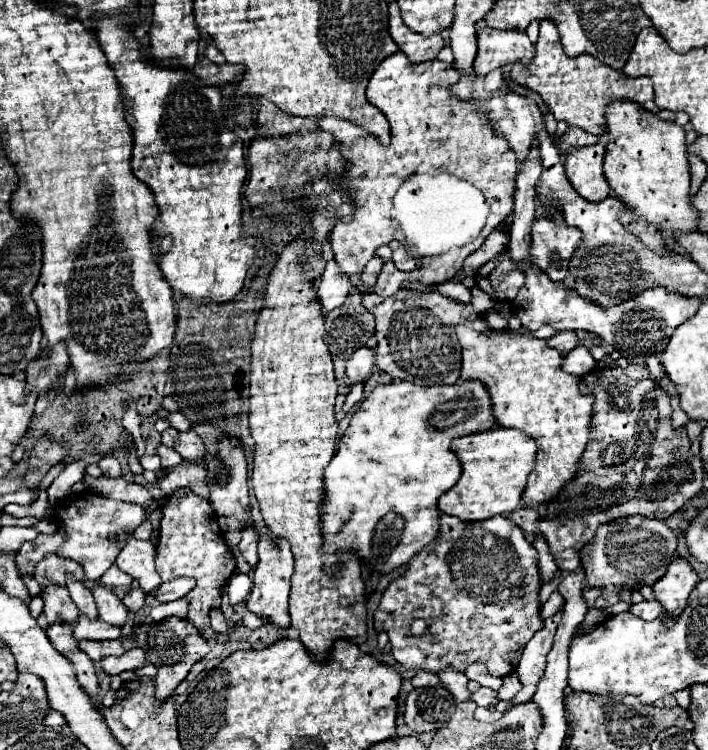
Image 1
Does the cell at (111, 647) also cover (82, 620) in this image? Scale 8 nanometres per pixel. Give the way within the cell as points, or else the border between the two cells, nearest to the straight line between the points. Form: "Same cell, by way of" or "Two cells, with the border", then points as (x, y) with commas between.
Two cells, with the border (78, 642), (81, 642), (83, 639), (92, 639), (95, 641), (121, 639)

